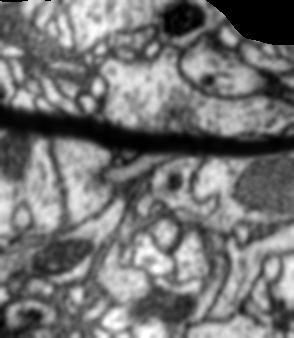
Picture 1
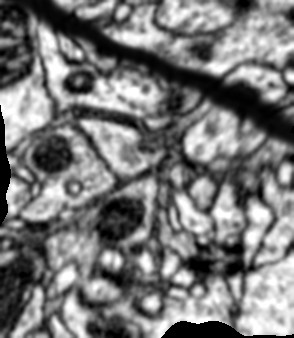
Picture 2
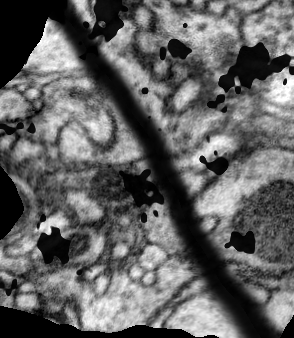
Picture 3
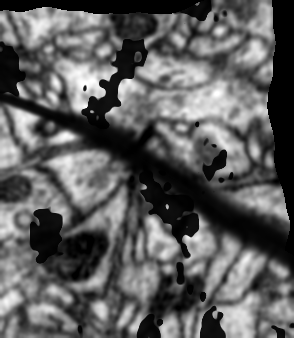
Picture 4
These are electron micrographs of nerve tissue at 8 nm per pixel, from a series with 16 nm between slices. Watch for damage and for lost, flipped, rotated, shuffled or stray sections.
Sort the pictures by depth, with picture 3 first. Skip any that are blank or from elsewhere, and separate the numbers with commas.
3, 1, 4, 2

